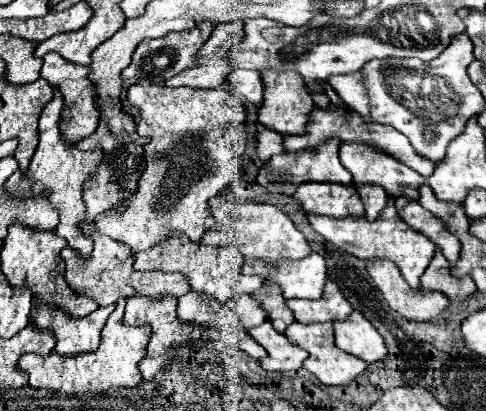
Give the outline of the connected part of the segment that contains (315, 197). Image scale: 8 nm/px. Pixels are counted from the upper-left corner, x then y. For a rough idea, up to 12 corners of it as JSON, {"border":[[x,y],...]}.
{"border":[[301,185],[307,215],[363,217],[353,185]]}

